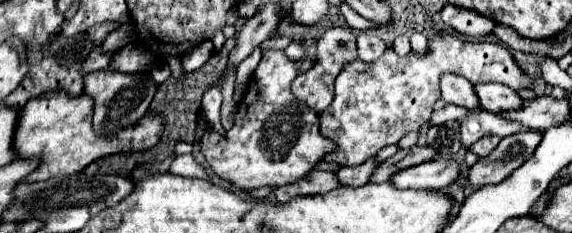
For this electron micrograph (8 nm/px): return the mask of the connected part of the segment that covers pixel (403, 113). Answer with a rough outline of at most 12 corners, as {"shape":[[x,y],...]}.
{"shape":[[428,36],[336,78],[324,160],[374,158],[428,122],[442,74],[532,90],[508,48]]}

